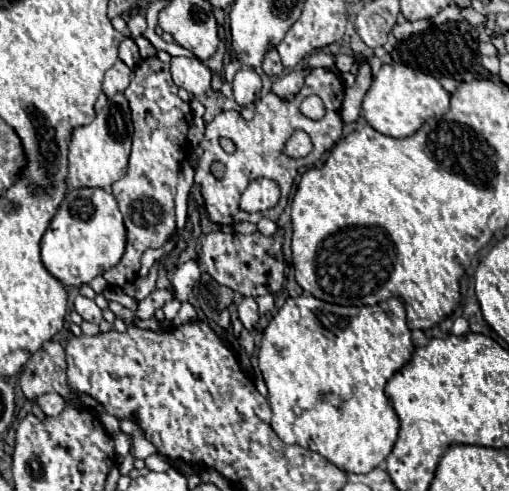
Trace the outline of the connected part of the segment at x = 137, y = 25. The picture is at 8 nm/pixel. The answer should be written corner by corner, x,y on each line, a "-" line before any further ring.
135,16
135,18
129,18
127,26
129,26
129,30
131,30
131,36
133,36
133,38
139,38
139,36
145,32
145,28
147,28
145,16

